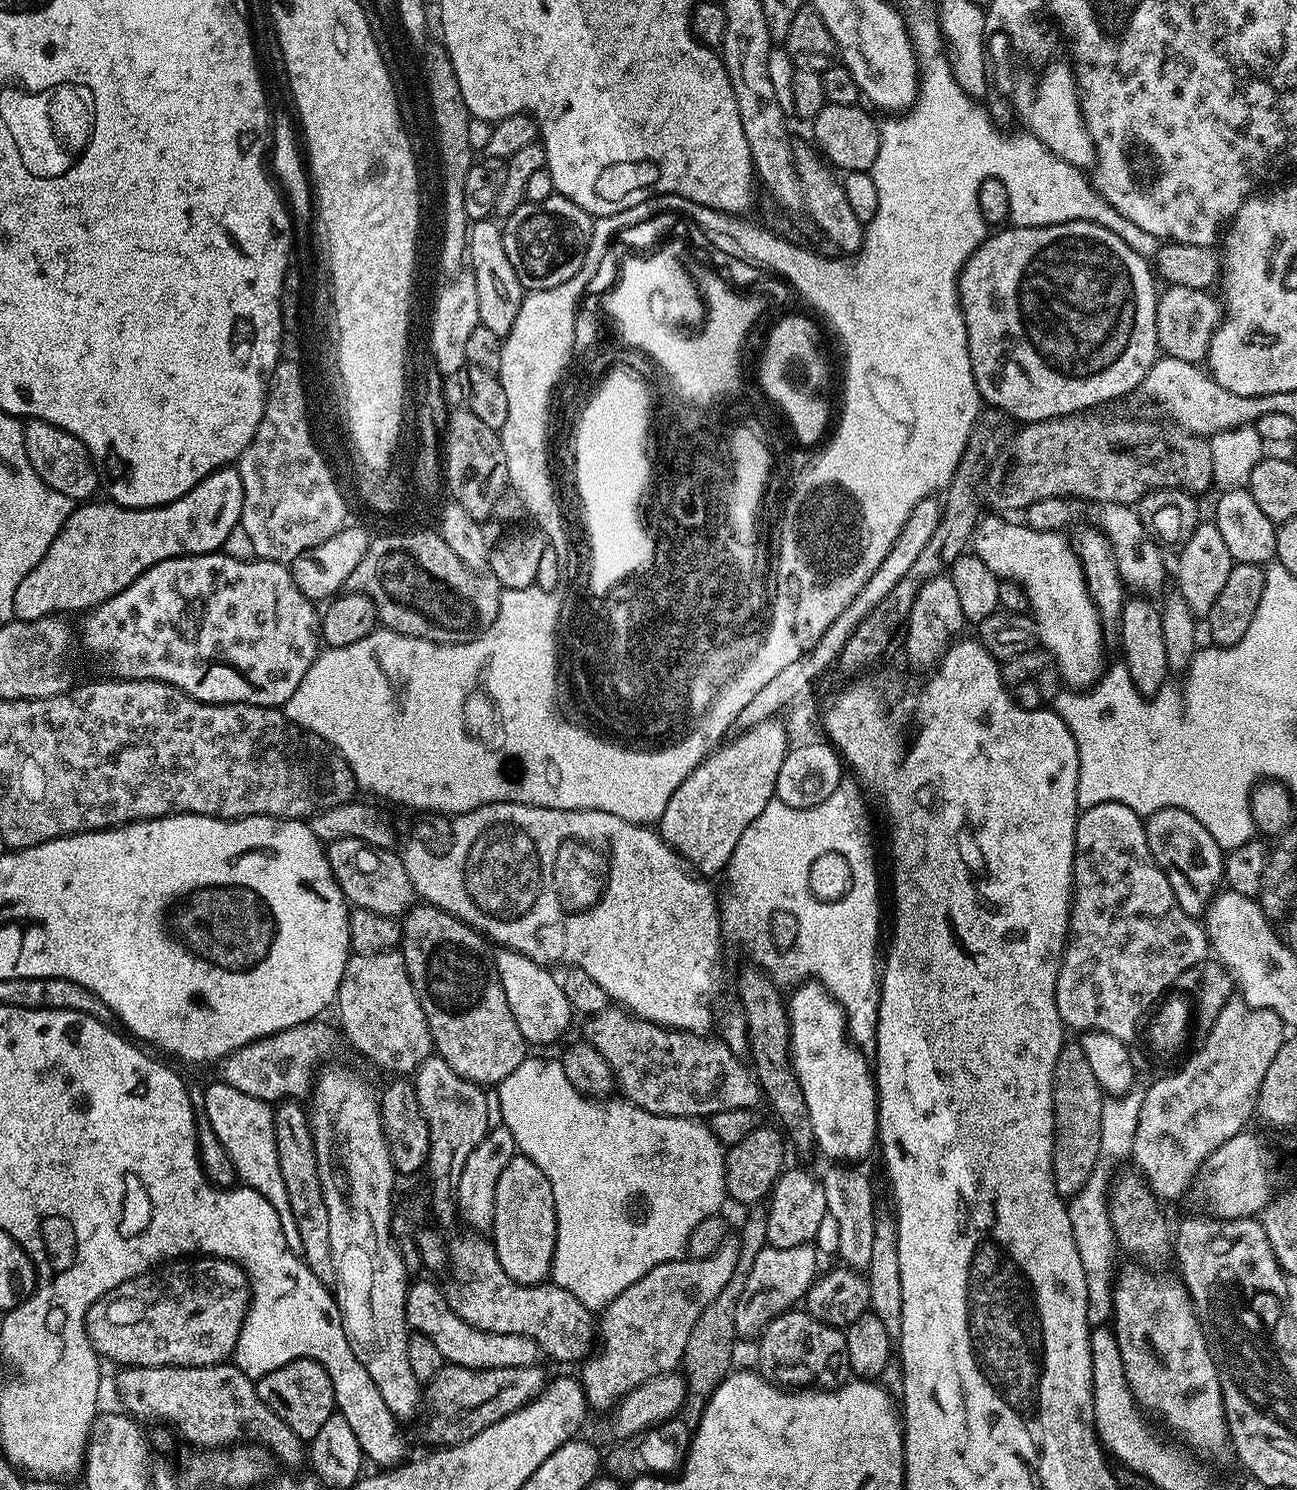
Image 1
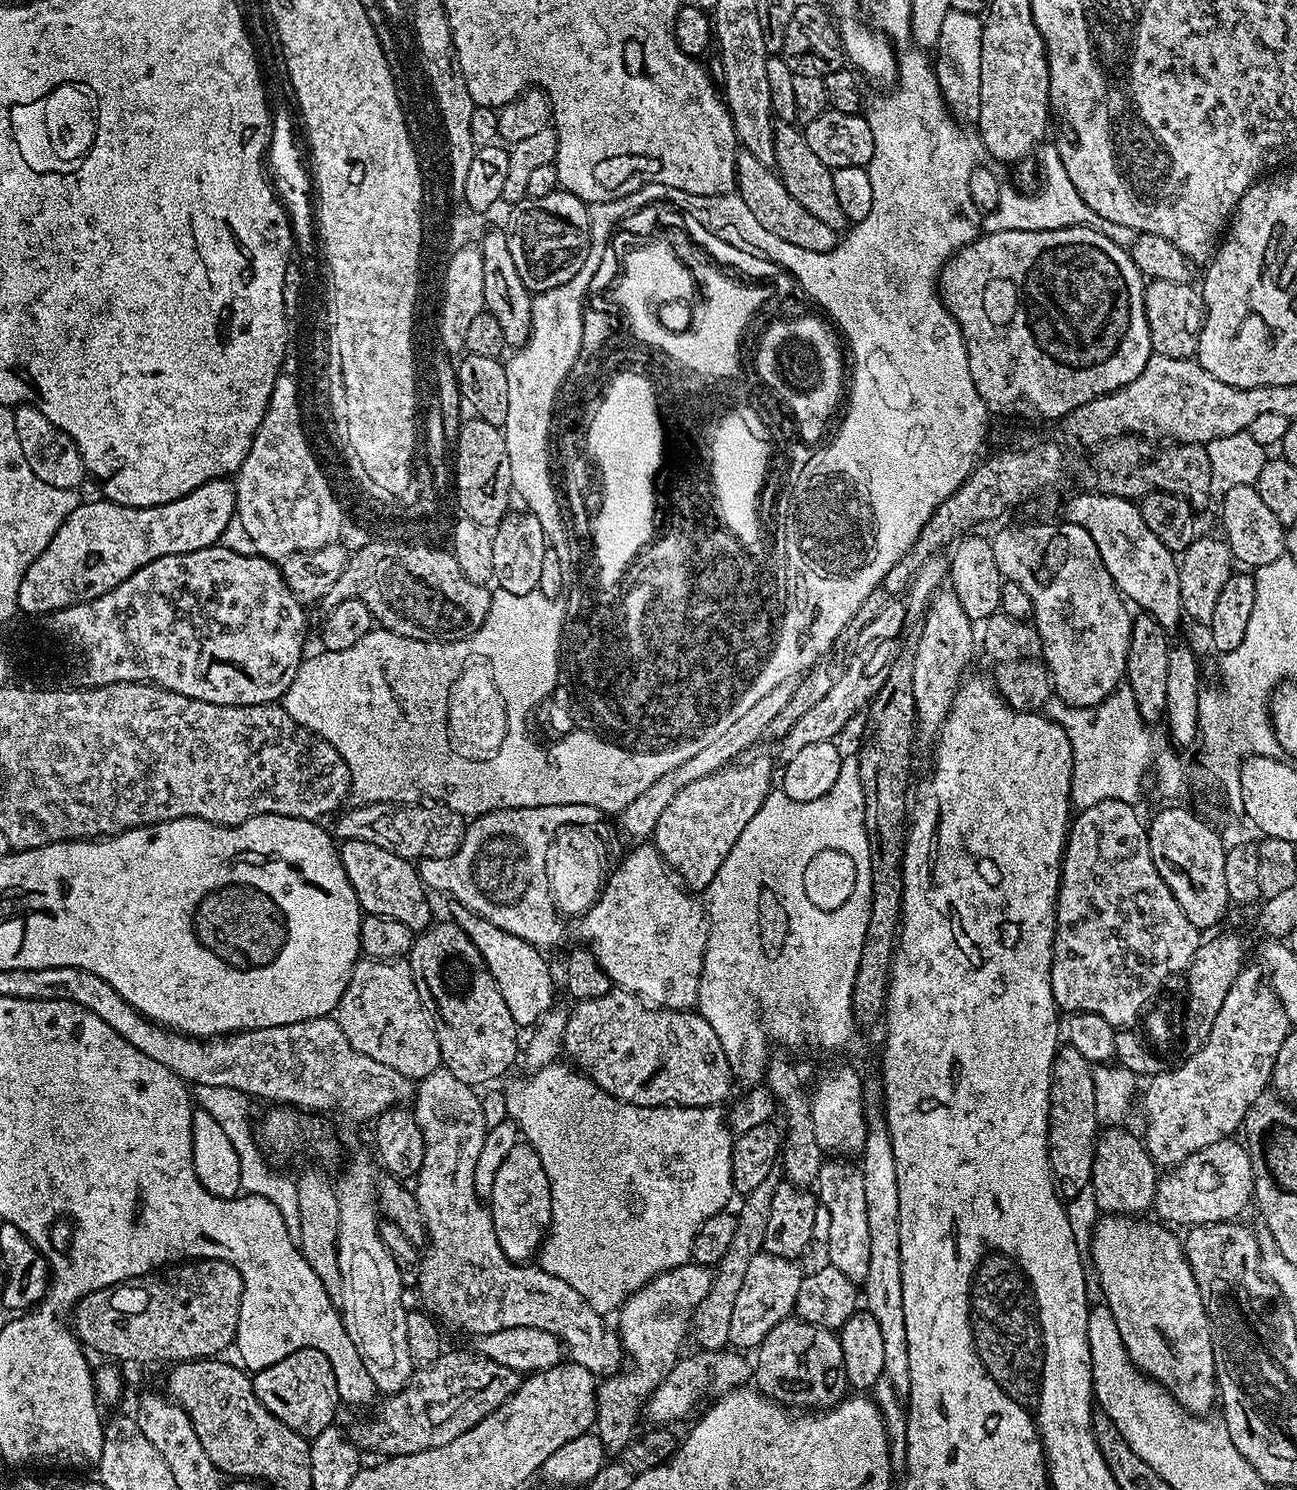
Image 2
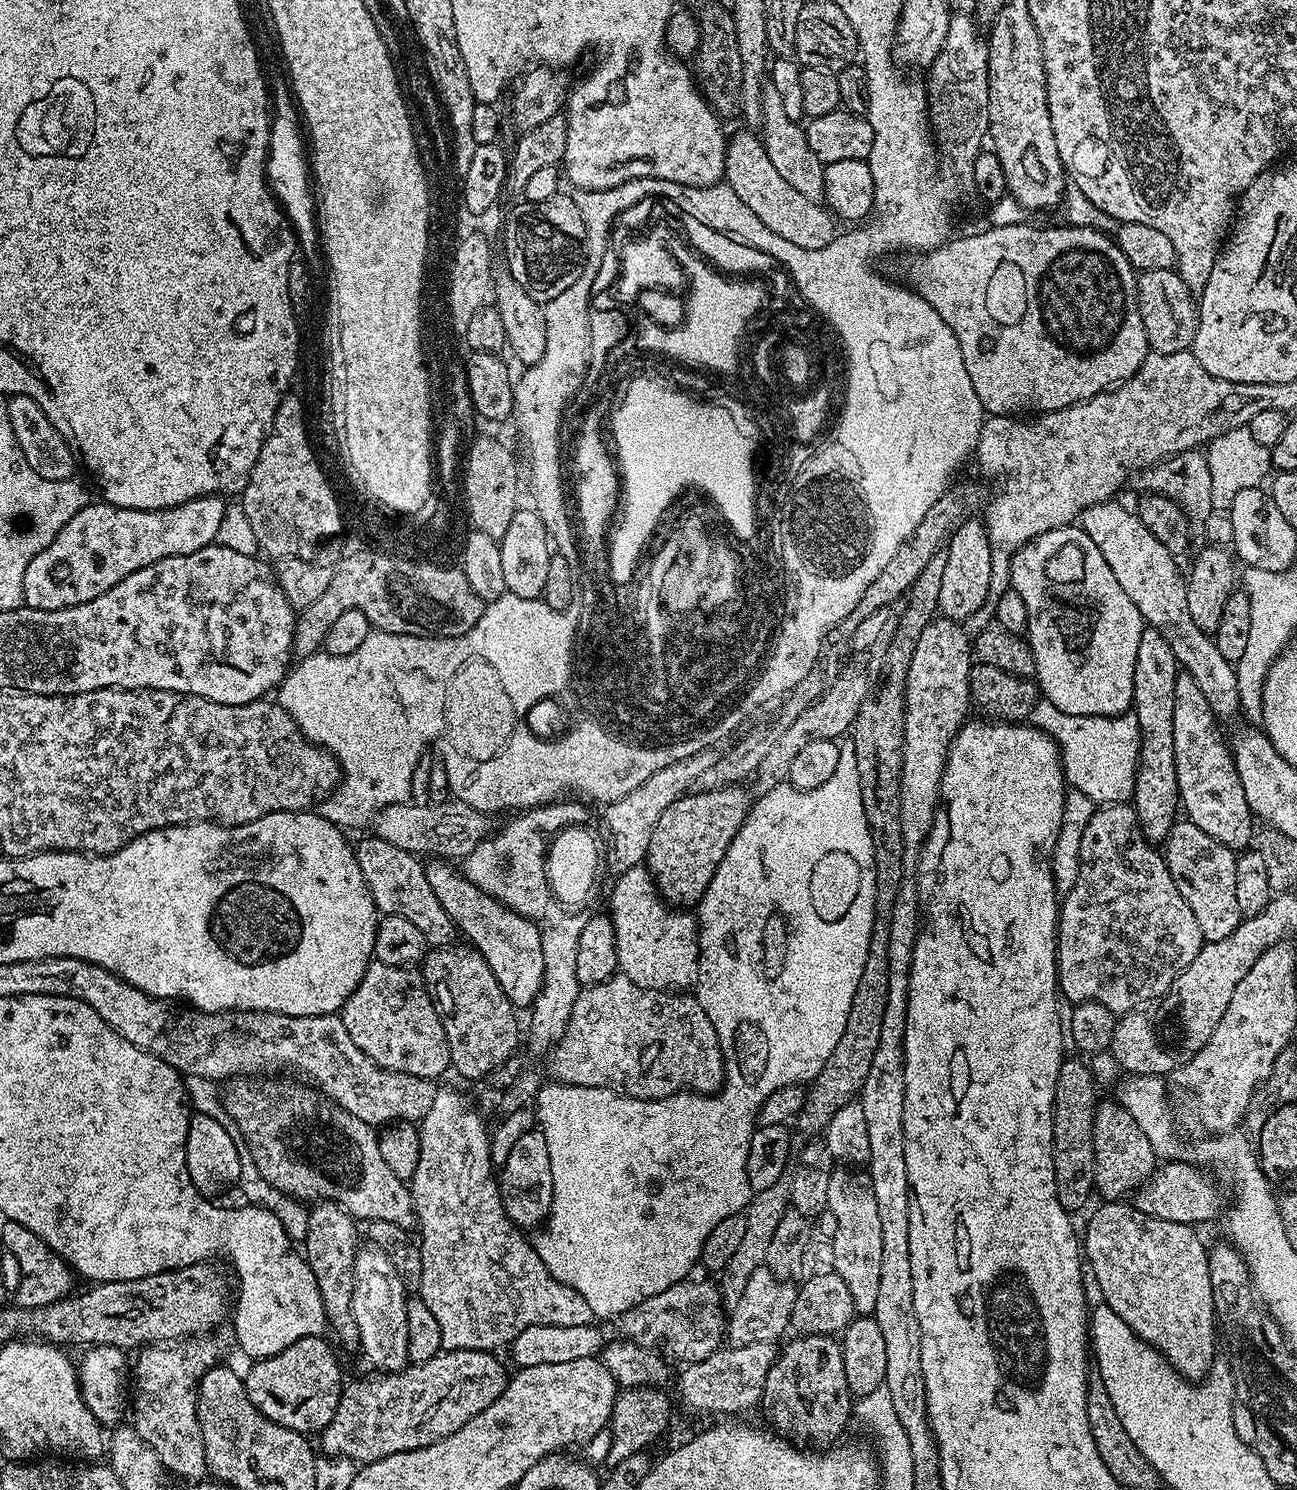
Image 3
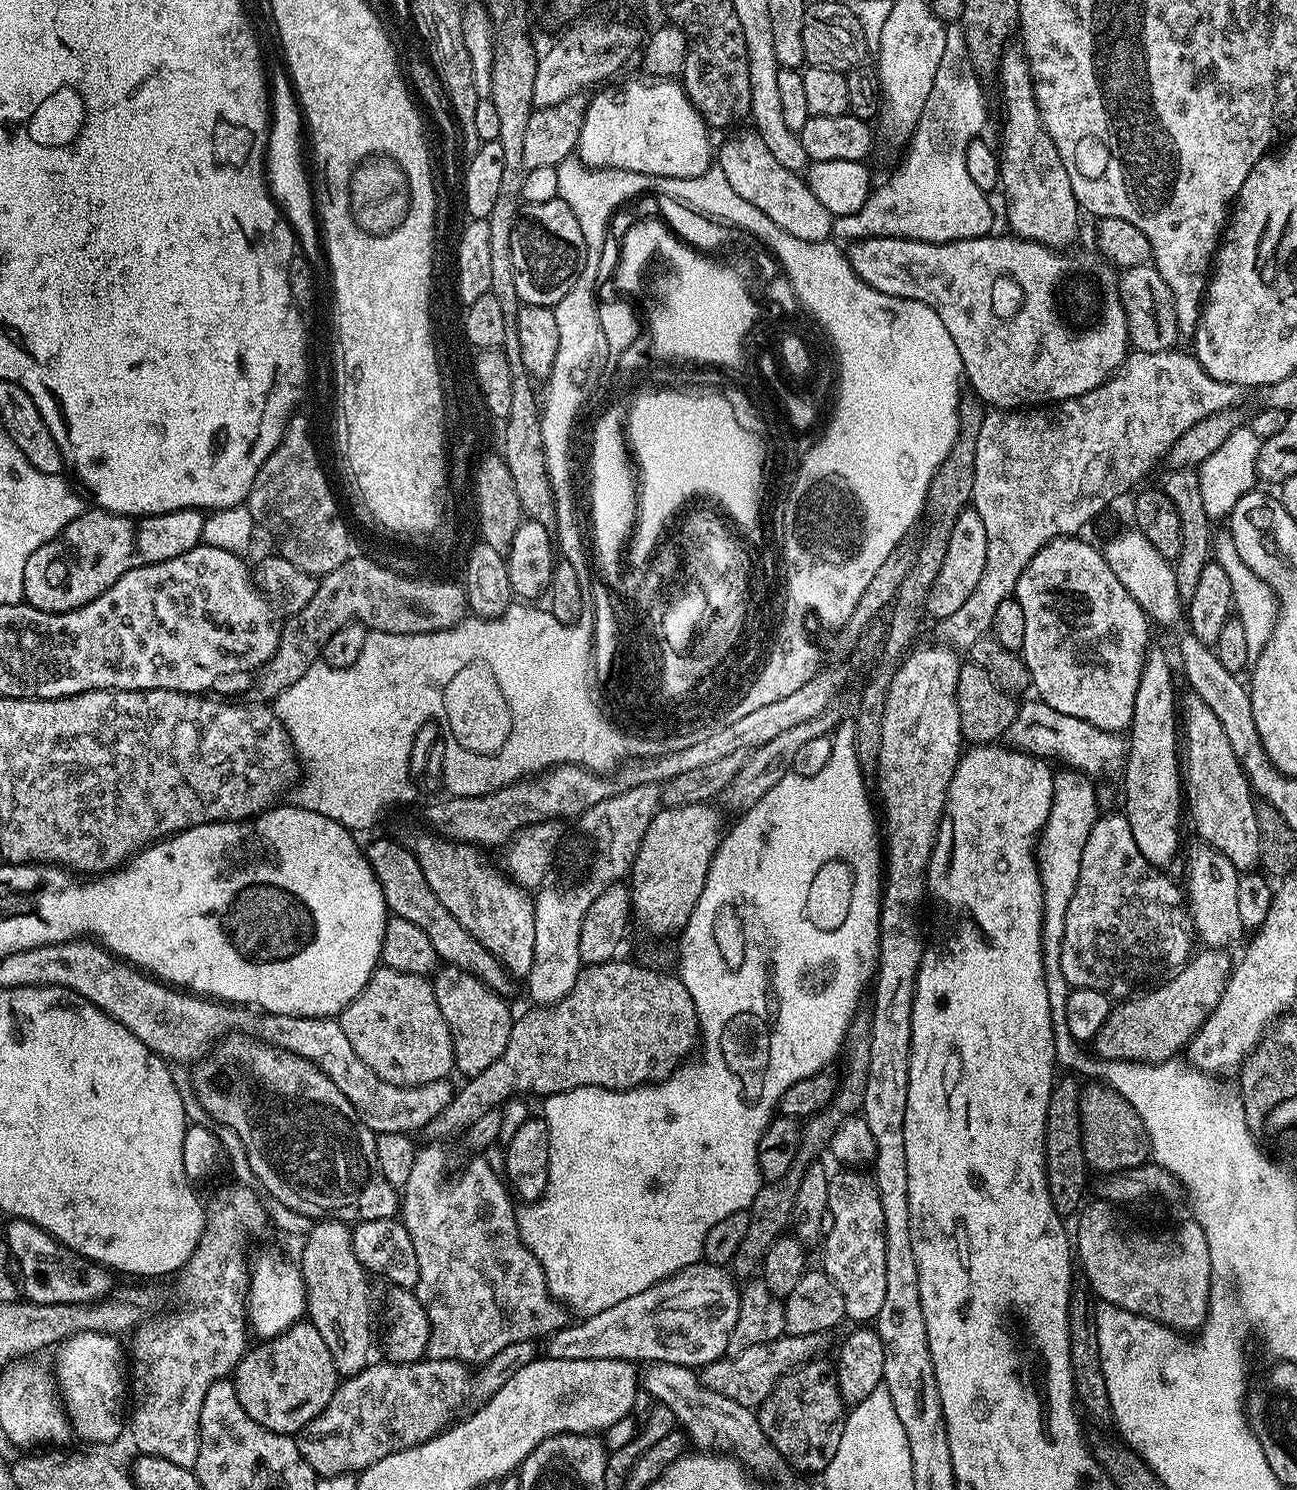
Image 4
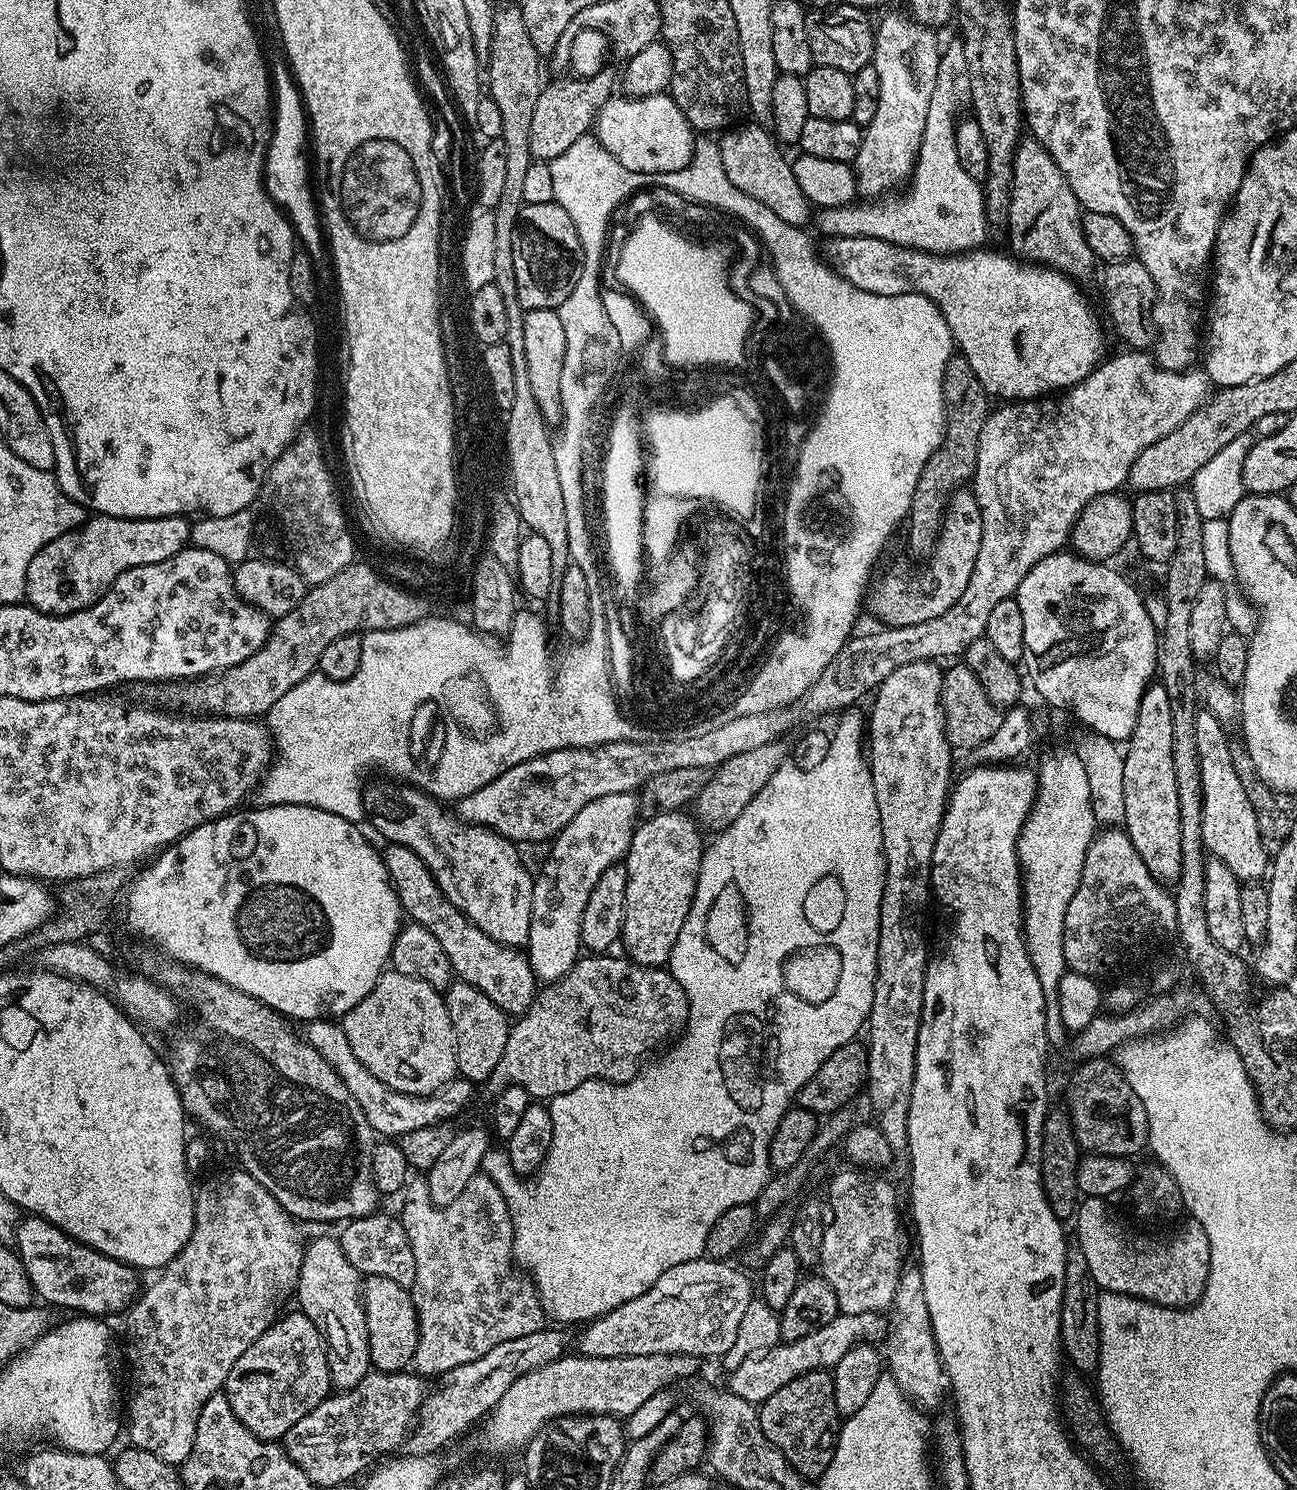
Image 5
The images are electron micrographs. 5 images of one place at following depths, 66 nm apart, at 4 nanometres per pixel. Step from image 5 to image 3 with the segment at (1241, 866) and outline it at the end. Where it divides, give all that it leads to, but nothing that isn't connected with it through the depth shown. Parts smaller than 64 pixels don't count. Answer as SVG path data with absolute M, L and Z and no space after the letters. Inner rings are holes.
M1177 671L1174 682L1174 770L1183 815L1190 822L1194 822L1198 830L1206 830L1210 838L1222 842L1227 848L1244 850L1254 840L1254 827L1252 828L1254 815L1250 806L1247 805L1246 795L1243 794L1242 782L1239 781L1229 743L1225 735L1220 734L1219 728L1221 729L1218 719L1212 713L1210 704L1206 702L1206 697L1202 694L1200 687L1188 672Z

